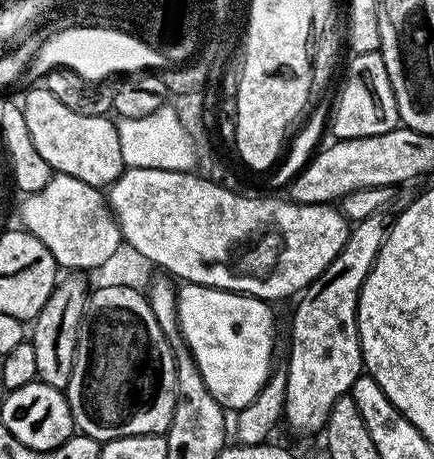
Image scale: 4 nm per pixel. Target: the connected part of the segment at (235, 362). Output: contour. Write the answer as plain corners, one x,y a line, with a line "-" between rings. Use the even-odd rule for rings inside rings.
184,283
177,295
179,329
183,341
187,343
197,362
201,378
205,378
205,386
209,386
209,394
217,398
224,410
238,410
249,406
249,402
253,402
253,398
261,394
261,386
265,386
273,367
271,359
275,356
275,316
271,313
272,305
255,296
242,296
240,292
206,288
200,284

